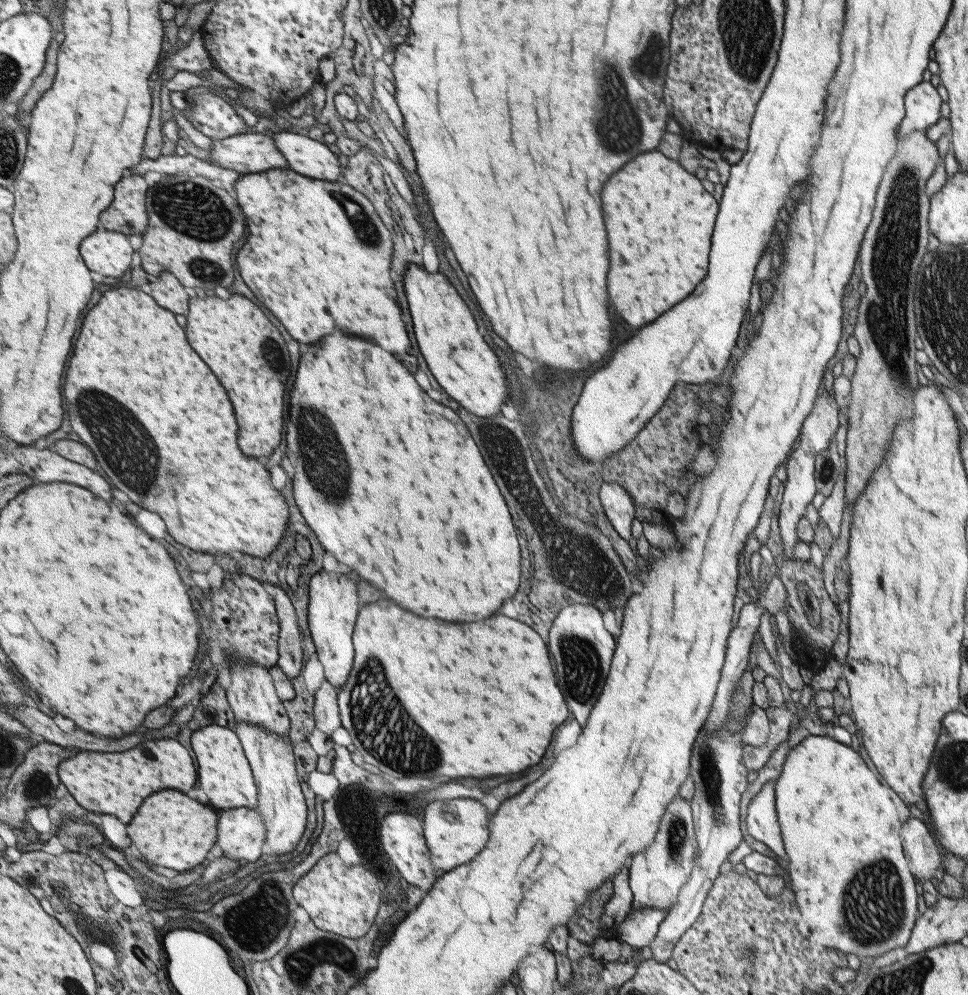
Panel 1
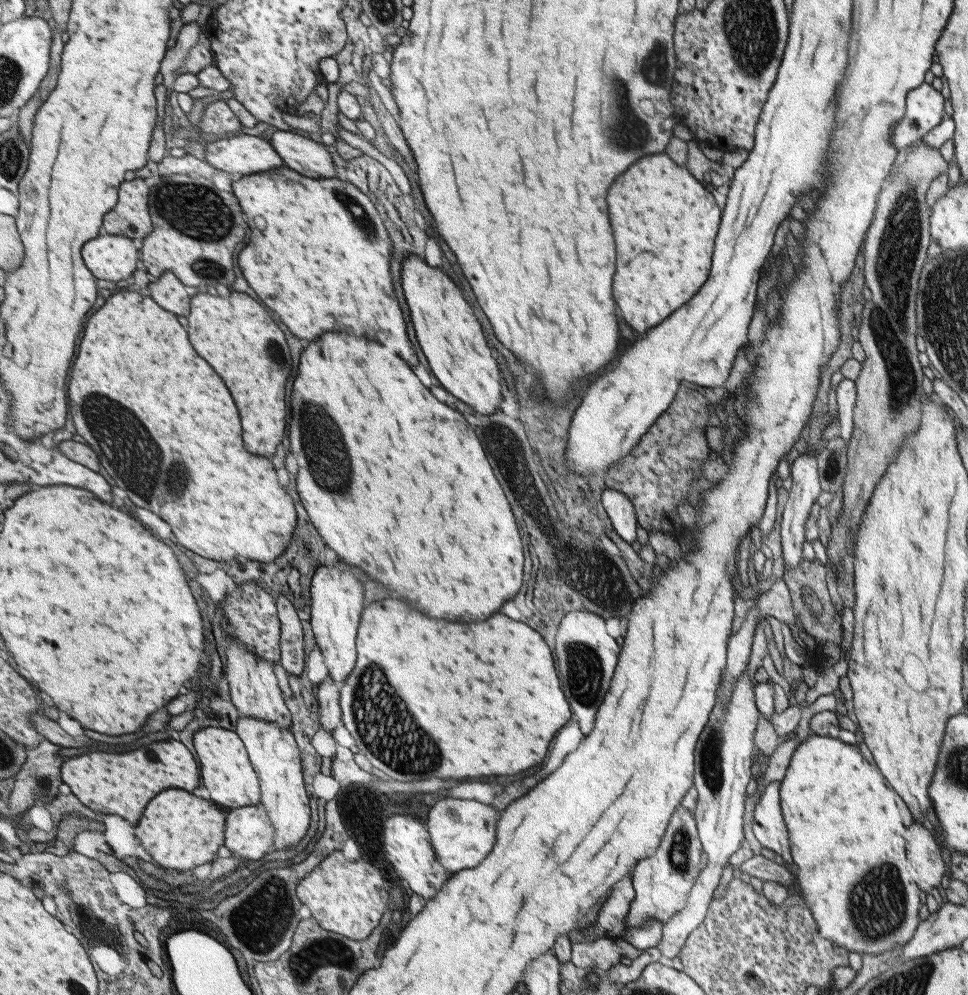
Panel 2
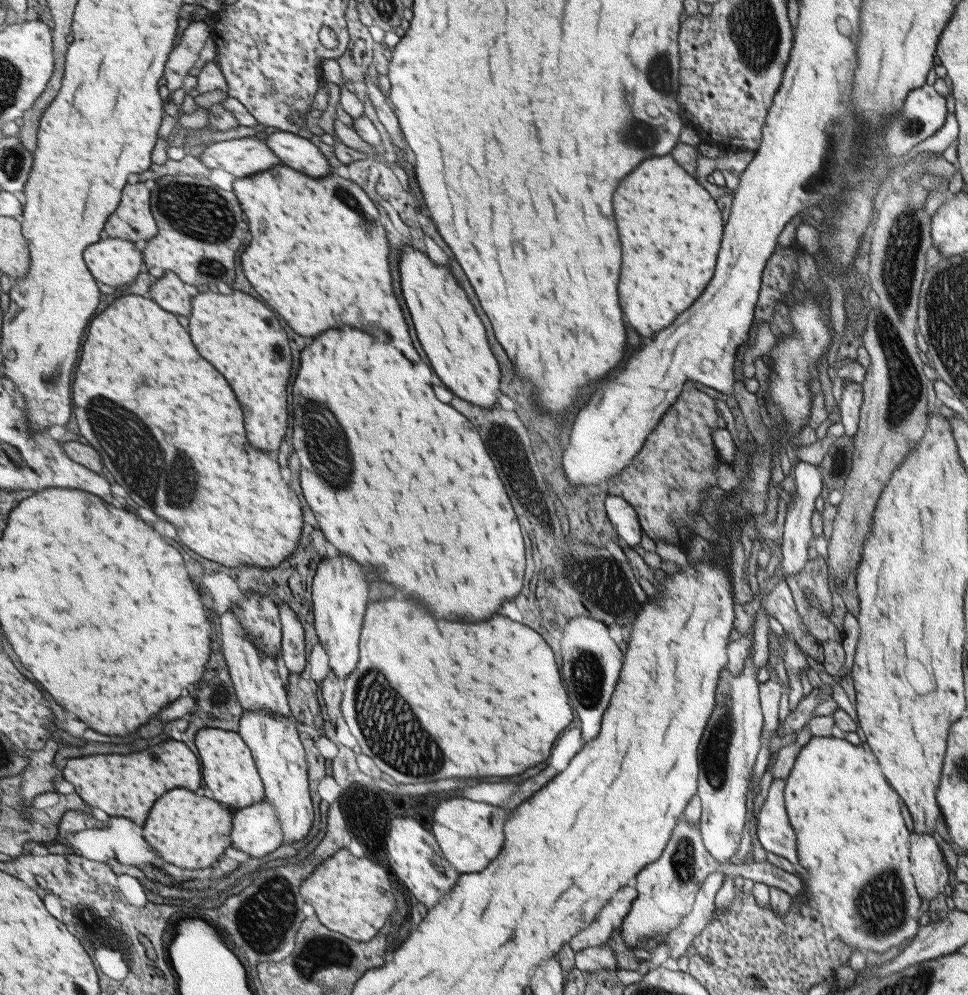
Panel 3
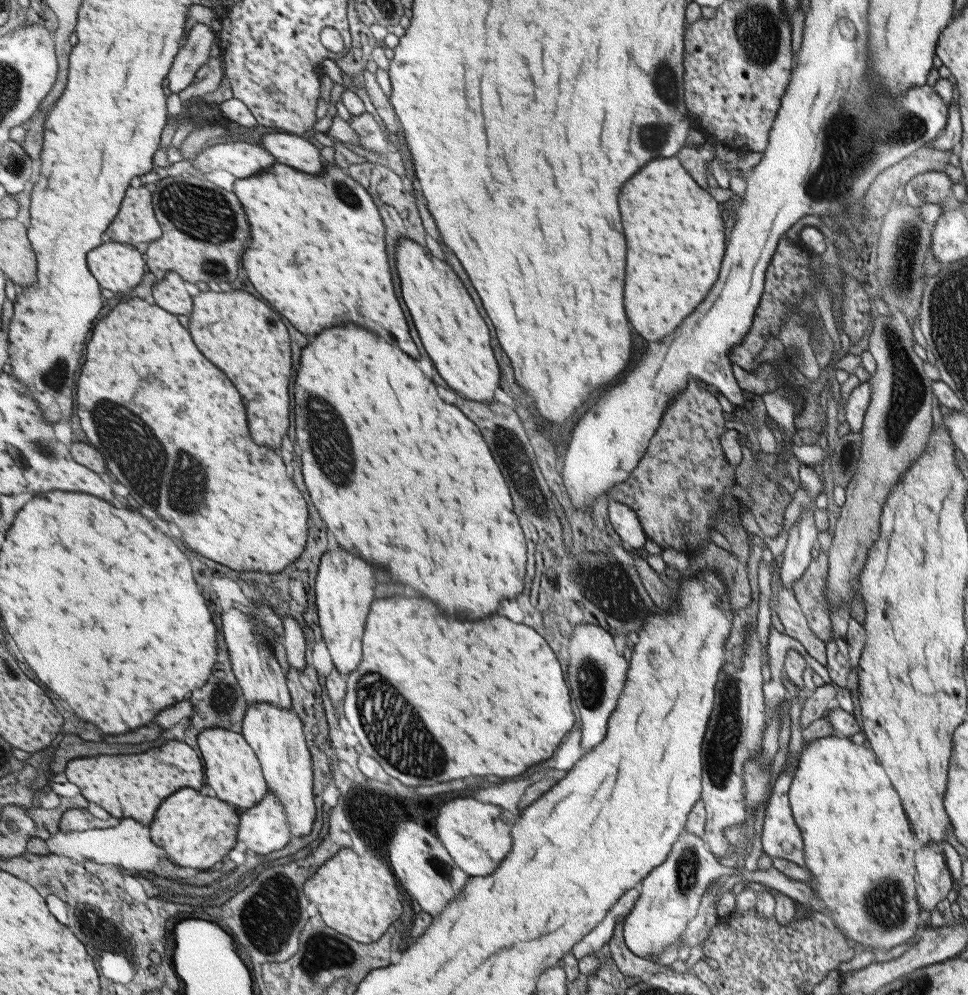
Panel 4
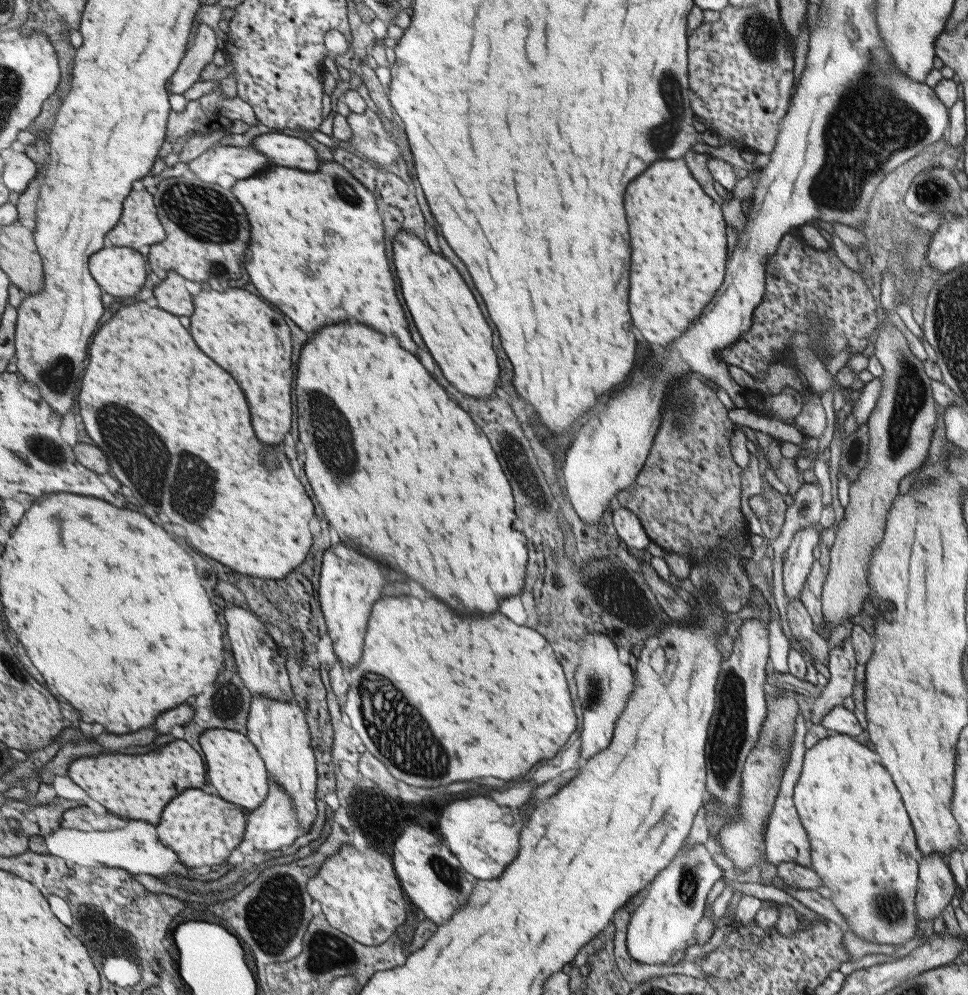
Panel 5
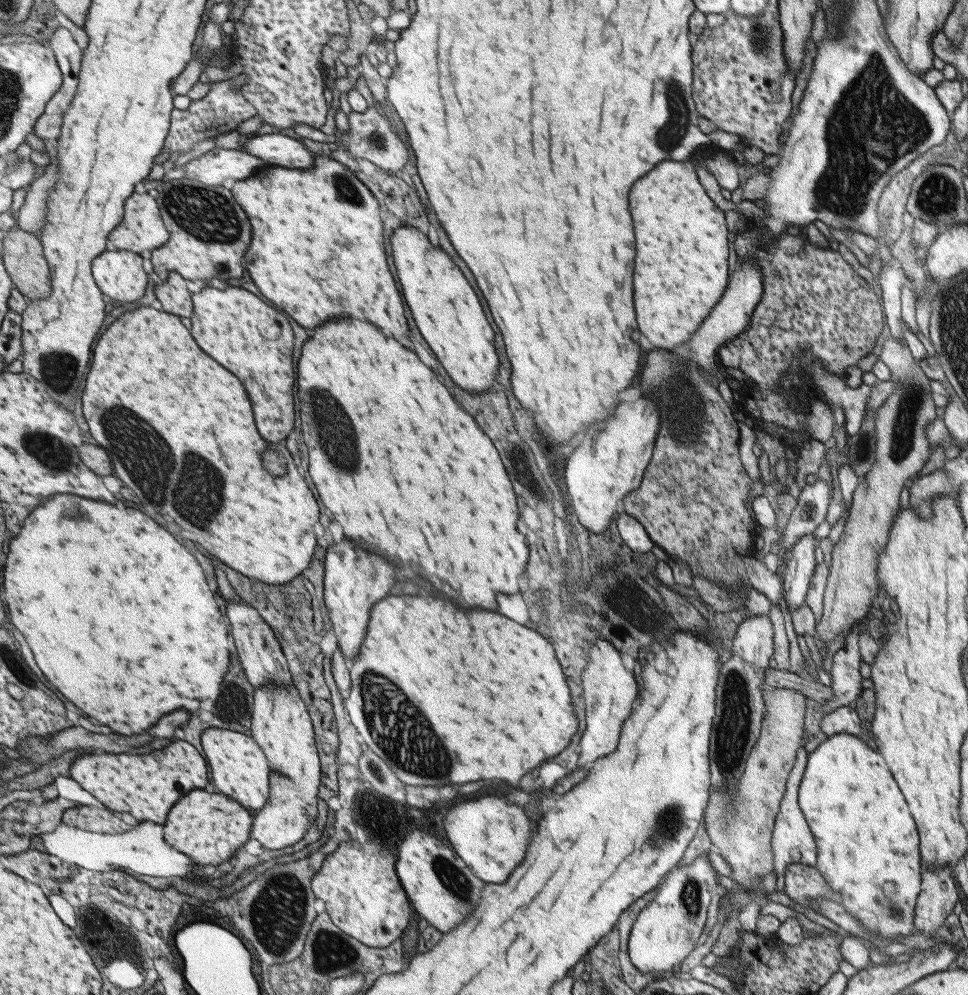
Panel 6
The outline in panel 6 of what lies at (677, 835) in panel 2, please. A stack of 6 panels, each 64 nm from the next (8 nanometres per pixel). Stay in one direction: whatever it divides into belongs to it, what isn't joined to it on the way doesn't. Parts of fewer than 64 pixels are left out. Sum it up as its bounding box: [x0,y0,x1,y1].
[628,853,717,976]

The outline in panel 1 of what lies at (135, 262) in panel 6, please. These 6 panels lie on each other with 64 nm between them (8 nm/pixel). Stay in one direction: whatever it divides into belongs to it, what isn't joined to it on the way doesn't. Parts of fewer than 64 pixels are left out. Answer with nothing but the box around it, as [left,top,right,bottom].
[81,228,135,280]

